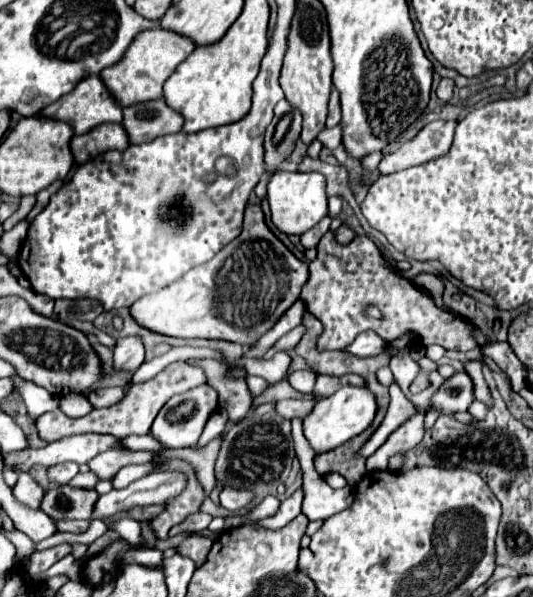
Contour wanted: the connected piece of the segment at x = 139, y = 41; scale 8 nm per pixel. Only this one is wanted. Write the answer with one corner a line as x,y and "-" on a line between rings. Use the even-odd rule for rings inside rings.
161,27
155,31
145,31
135,39
135,43
131,43
131,47
129,47
127,55
121,59
121,63
103,69
99,77
103,79
105,87
109,89
109,93
121,107
161,99
165,79
177,69
177,65
181,61
185,61
189,57
189,53
193,49
195,49
195,45
191,39
185,39
173,31
165,31

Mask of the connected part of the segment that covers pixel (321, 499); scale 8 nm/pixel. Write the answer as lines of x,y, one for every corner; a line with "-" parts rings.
301,419
291,421
291,433
293,433
297,459
301,461
301,467
303,467
303,489
305,489
303,513
311,521
315,521
315,519
327,519
343,511
345,507
349,507
351,505
351,485
335,491
315,471
313,467
315,451
309,447
309,443
305,443
305,437
301,431

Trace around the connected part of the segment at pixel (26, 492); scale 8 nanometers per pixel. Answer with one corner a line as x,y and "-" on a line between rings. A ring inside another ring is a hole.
19,477
19,481
13,487
15,499
19,499
23,505
39,509
39,503
43,499
43,489
29,477

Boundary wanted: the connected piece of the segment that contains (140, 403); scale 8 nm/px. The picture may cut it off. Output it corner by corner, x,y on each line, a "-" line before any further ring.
175,361
175,363
167,365
161,373
157,373
151,381
141,383
141,385
133,385
131,391
119,403
115,403
111,407
95,409
85,417
67,417
61,409
55,409
55,411
49,411
37,419
37,429
43,429
45,441
57,441
57,439
77,435
77,433
105,433
105,435
115,435
115,437
127,437
133,433
137,433
137,435
149,433
149,427
151,427
153,419
157,417
159,409
173,395
189,391
189,389
203,385
203,383
207,383
207,377
205,377
201,367
193,367
185,361

